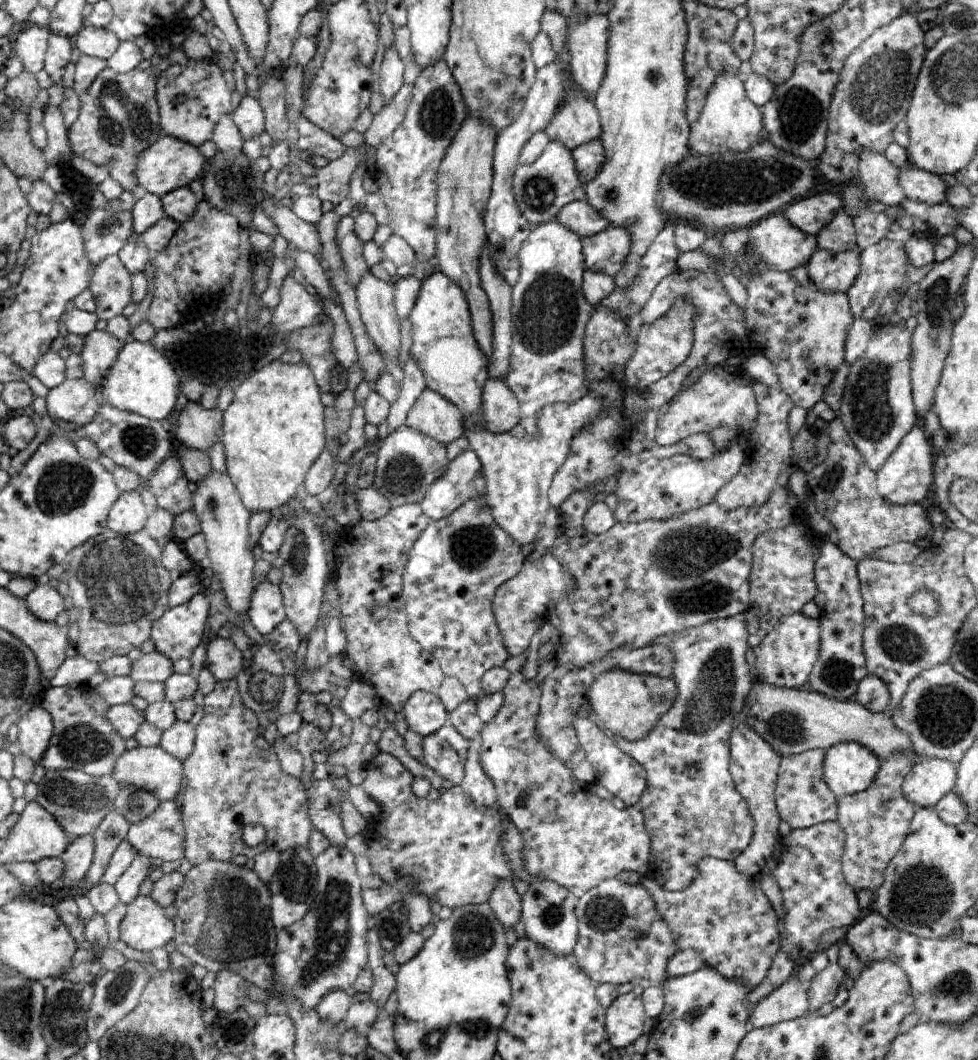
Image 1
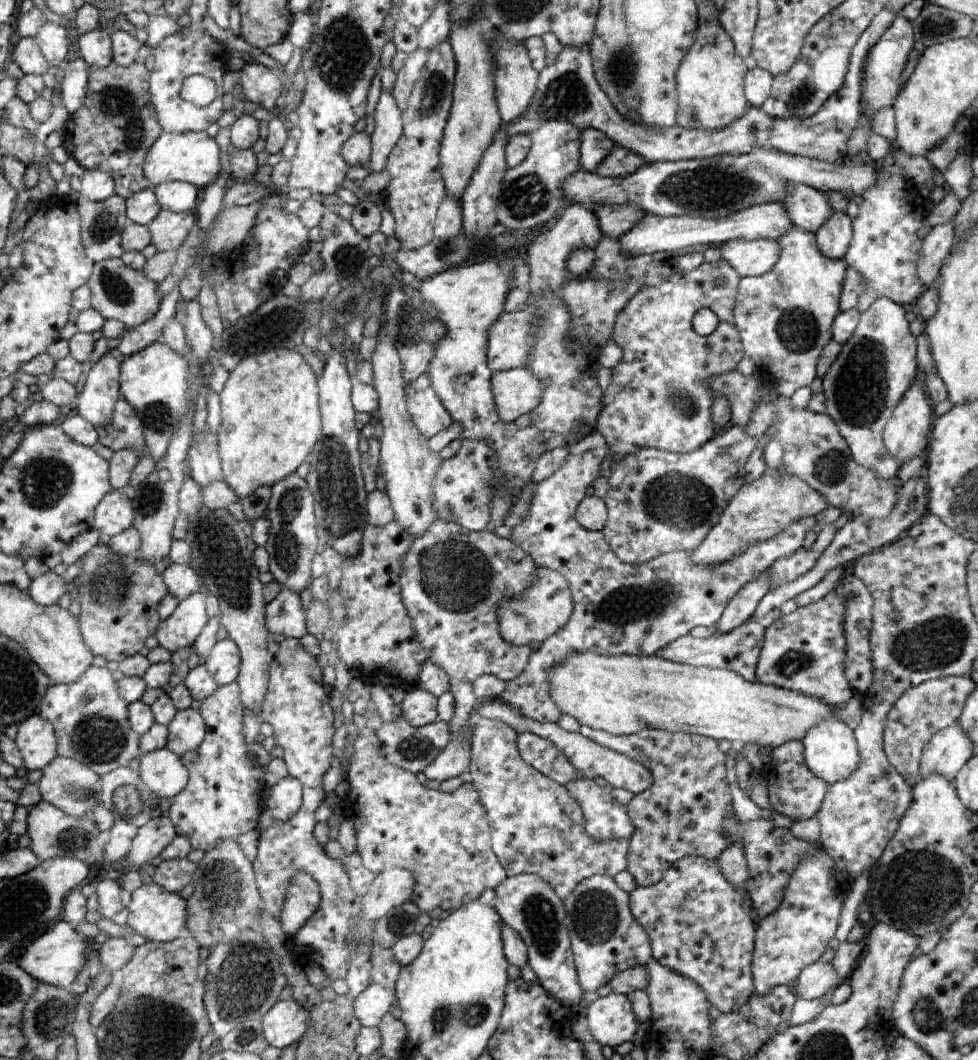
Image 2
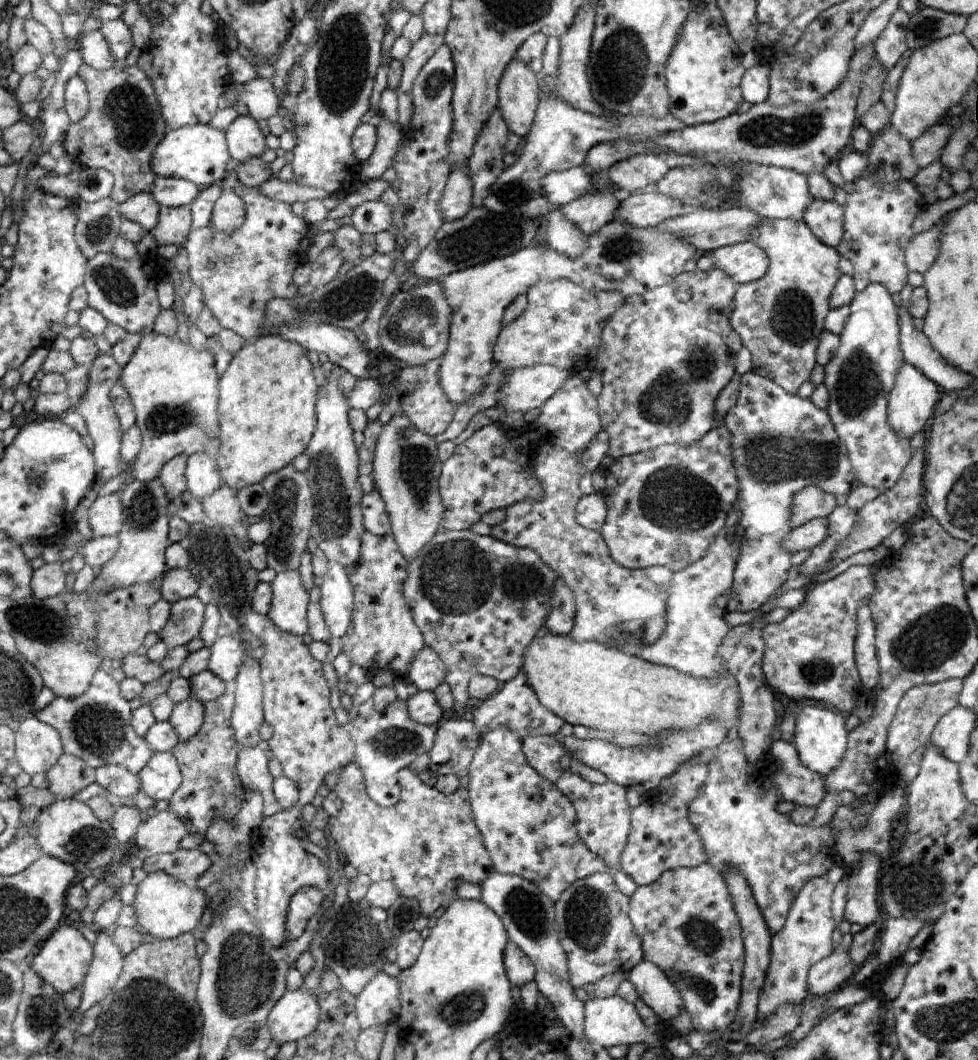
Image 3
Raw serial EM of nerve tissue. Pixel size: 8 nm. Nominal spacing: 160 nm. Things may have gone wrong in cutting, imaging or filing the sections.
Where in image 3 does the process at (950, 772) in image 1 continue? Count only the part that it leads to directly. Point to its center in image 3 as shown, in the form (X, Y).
(951, 736)

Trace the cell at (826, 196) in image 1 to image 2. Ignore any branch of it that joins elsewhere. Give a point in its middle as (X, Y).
(768, 221)

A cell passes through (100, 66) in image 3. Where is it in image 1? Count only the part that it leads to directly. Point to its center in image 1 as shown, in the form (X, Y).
(98, 42)

